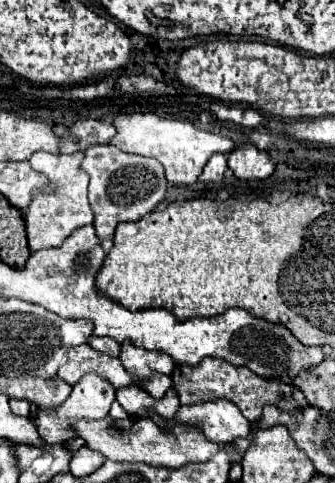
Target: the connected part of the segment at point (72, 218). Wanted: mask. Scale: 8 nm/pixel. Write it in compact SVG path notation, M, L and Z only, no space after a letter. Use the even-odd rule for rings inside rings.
M35 152L29 158L31 166L45 174L51 182L57 184L57 190L53 194L45 194L45 192L33 192L33 200L29 204L29 210L25 214L25 222L27 222L27 238L29 238L29 248L33 252L41 250L41 248L55 248L61 246L63 240L67 236L71 236L71 232L75 232L81 226L93 224L93 212L89 208L89 198L87 198L87 174L79 168L79 164L83 162L83 154L75 152L75 154L49 154L49 152Z

